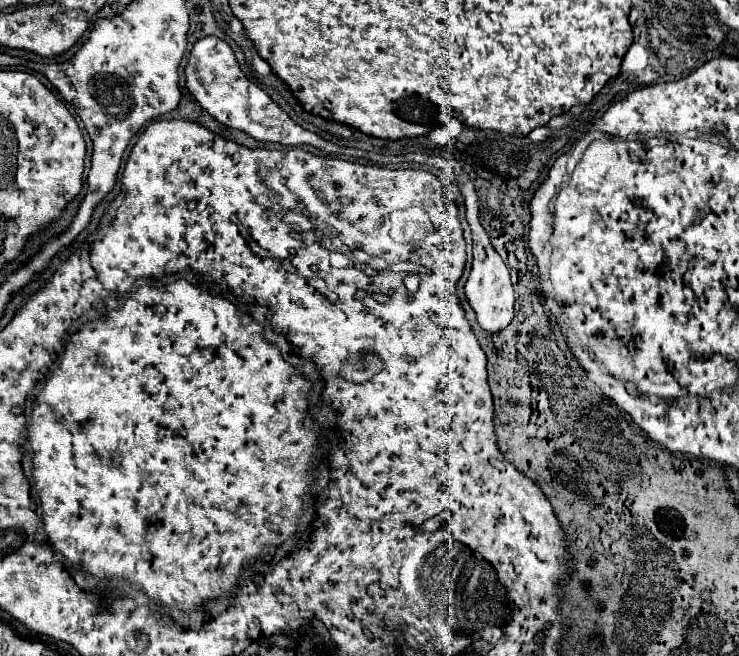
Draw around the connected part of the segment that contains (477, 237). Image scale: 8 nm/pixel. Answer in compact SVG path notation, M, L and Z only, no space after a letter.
M468 199L468 223L472 229L474 259L472 259L472 271L464 285L464 295L476 313L478 325L488 333L498 333L506 329L514 317L514 289L510 283L510 273L502 257L490 245L490 239L478 221L478 199Z

